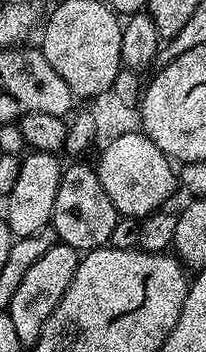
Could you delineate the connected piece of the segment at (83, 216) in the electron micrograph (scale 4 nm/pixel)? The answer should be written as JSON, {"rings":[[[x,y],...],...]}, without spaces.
{"rings":[[[72,161],[60,173],[58,193],[54,196],[54,213],[51,226],[56,230],[59,242],[70,245],[74,250],[87,253],[96,247],[111,244],[114,225],[118,212],[114,201],[102,189],[102,181],[98,177],[95,166],[88,167],[84,161]]]}

